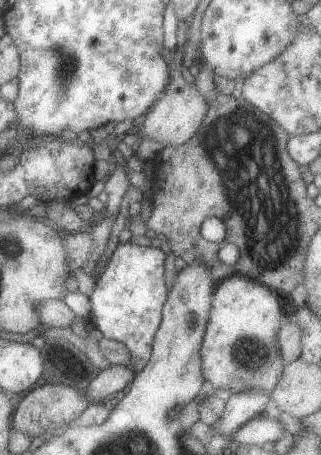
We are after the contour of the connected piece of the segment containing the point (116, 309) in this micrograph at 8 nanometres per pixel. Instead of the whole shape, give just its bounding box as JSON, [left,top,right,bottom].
[91,244,171,374]

